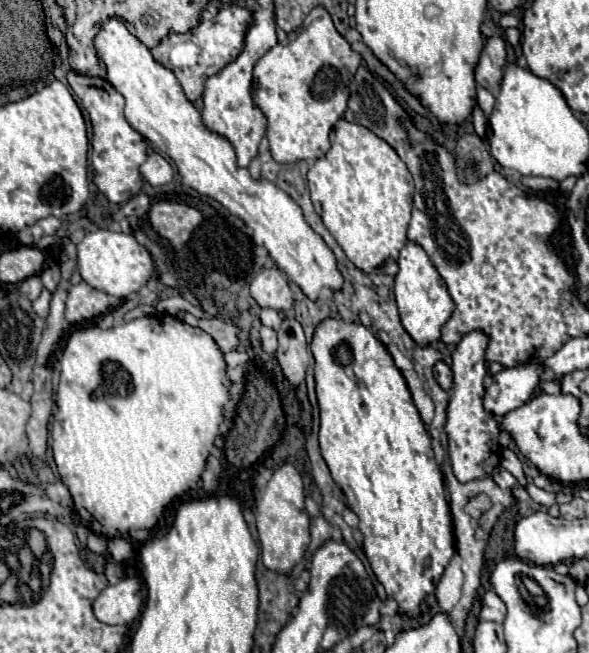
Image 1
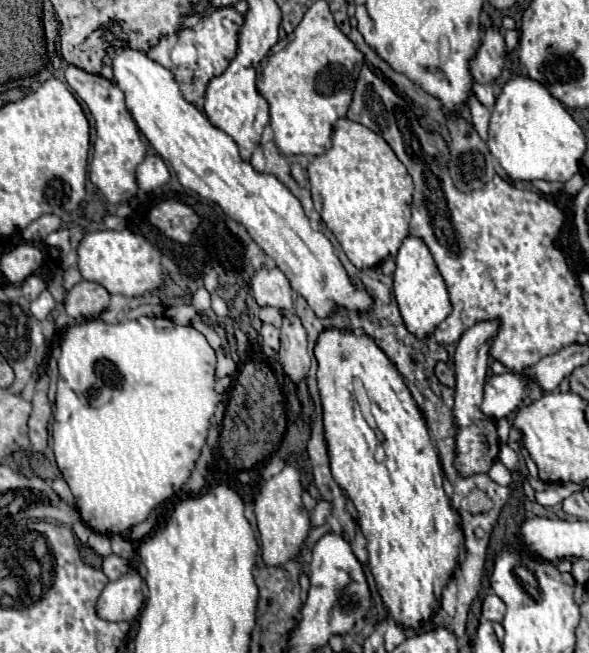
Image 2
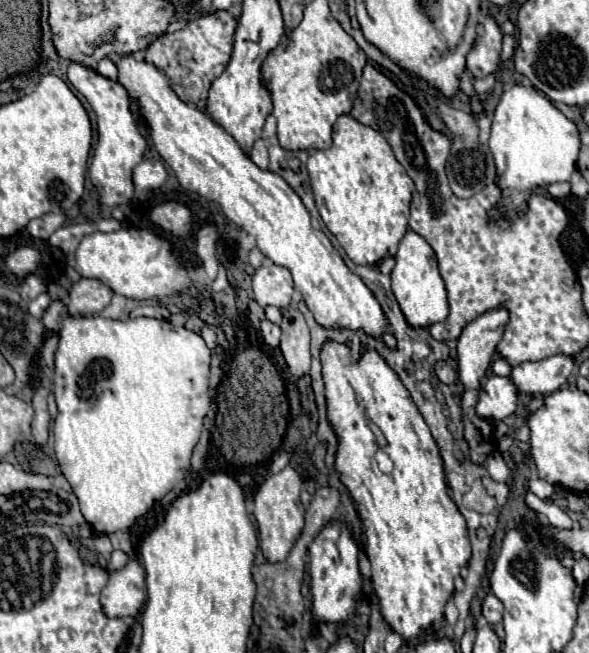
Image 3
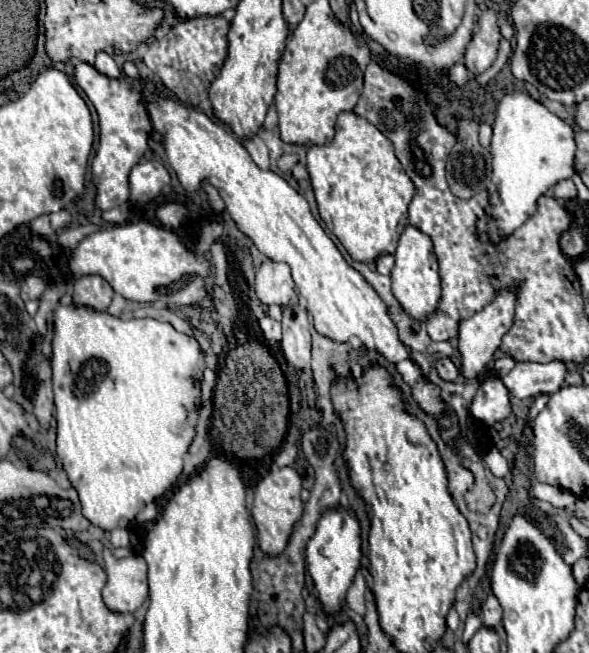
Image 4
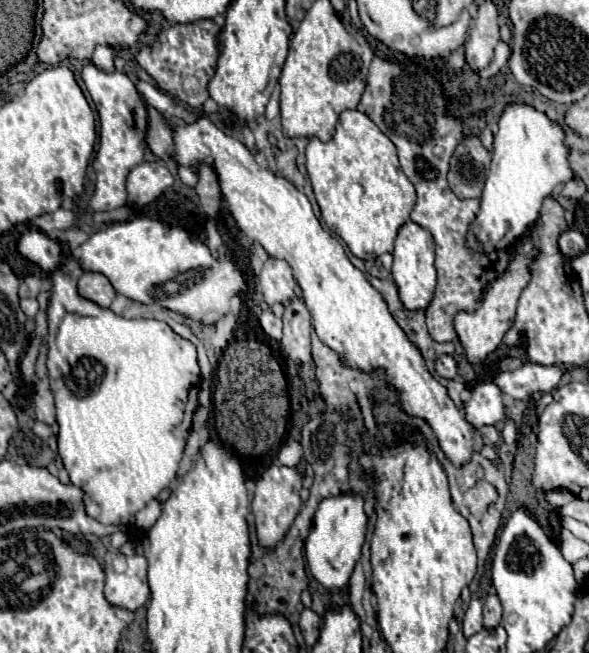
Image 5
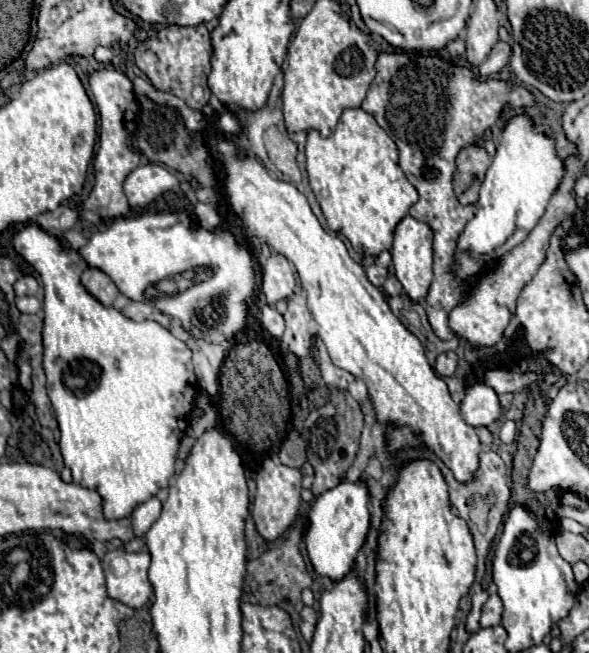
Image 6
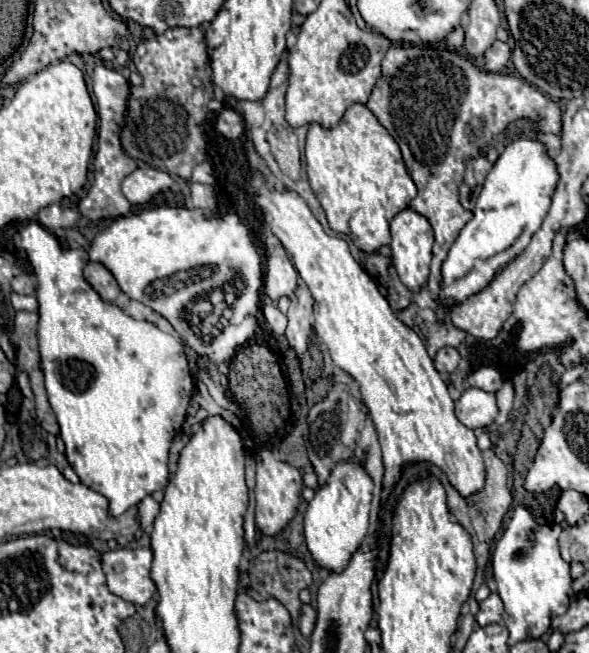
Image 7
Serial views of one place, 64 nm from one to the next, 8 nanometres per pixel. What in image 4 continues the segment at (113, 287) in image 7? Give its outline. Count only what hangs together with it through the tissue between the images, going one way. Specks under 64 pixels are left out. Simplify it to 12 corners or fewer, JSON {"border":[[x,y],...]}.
{"border":[[100,276],[74,282],[74,306],[102,312],[114,296]]}

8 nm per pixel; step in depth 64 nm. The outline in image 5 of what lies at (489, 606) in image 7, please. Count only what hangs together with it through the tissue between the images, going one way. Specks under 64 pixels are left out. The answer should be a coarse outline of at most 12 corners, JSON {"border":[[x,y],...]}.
{"border":[[496,594],[484,604],[484,628],[502,620],[502,604]]}

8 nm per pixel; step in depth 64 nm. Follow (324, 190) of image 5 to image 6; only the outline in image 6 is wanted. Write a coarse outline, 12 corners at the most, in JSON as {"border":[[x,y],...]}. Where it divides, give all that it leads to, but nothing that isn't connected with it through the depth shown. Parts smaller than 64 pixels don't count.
{"border":[[362,108],[308,132],[328,228],[390,250],[418,200],[394,140]]}

